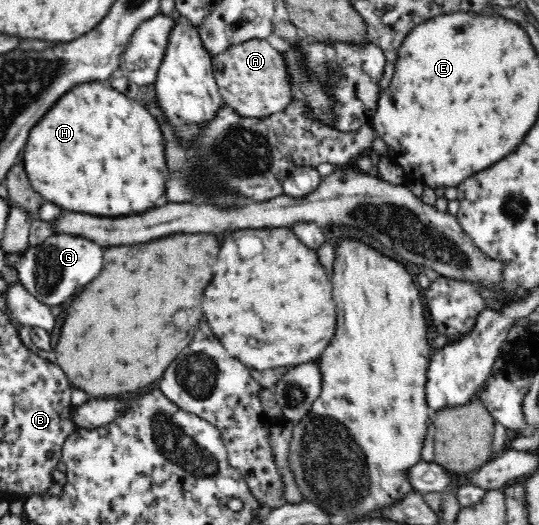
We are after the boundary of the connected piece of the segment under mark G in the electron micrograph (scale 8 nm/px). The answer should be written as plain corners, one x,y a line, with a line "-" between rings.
57,233
27,249
17,262
17,268
18,279
30,295
45,305
60,305
99,275
103,269
103,249
85,237

